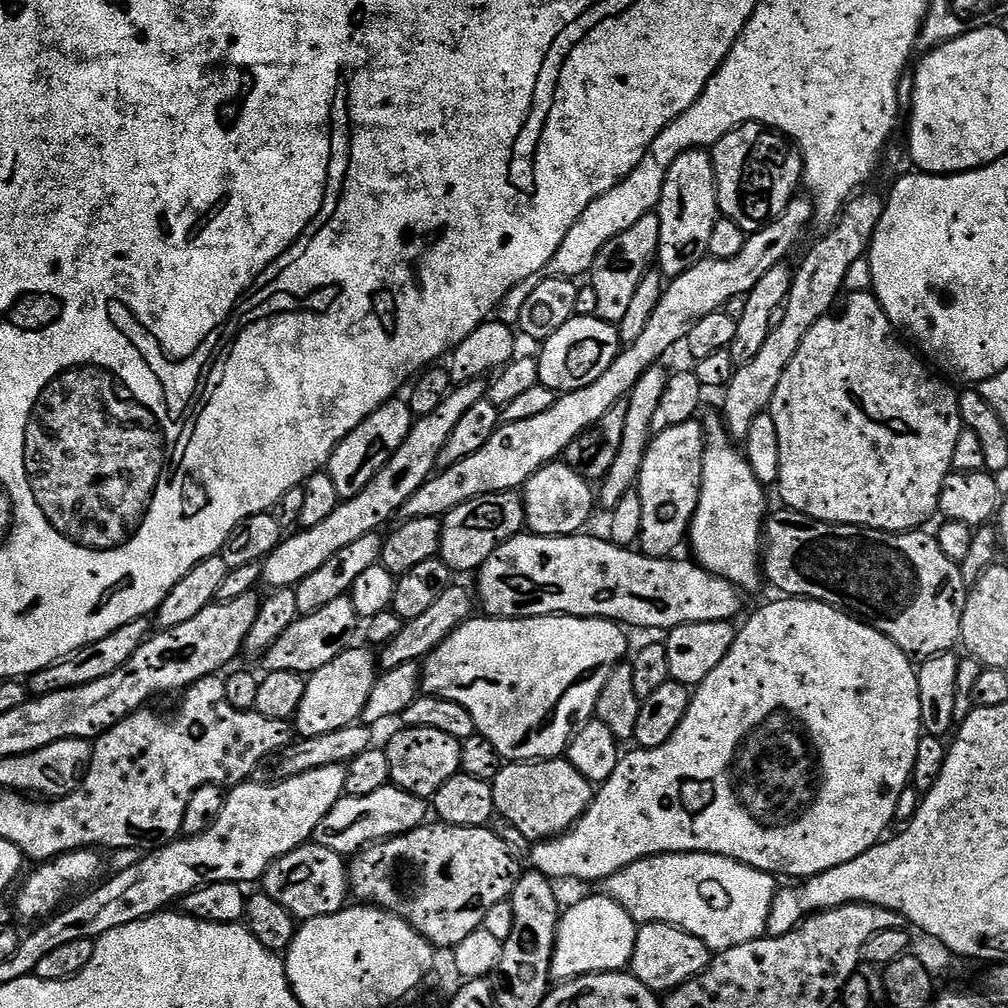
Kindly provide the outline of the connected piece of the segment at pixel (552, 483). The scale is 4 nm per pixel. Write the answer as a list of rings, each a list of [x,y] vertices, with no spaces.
[[[563,462],[542,466],[522,489],[524,497],[524,522],[533,536],[575,536],[583,533],[592,516],[592,507],[598,504],[593,485]]]

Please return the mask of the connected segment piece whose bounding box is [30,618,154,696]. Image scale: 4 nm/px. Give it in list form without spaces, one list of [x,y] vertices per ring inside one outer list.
[[[151,619],[135,620],[110,634],[106,634],[106,638],[102,638],[93,644],[87,644],[84,648],[79,648],[77,652],[65,656],[57,664],[51,664],[42,670],[38,670],[30,678],[31,695],[45,696],[46,694],[54,694],[58,690],[86,686],[86,682],[98,682],[98,678],[106,678],[110,674],[114,674],[114,670],[123,666],[138,650],[138,646],[144,644],[153,628],[154,624]]]

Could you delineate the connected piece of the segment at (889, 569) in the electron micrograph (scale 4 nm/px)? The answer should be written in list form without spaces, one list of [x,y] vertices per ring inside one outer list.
[[[773,511],[767,517],[764,525],[764,543],[762,545],[762,576],[767,583],[769,580],[780,591],[777,593],[788,598],[817,600],[823,604],[847,610],[851,615],[870,625],[871,628],[877,628],[882,634],[886,634],[890,638],[890,642],[894,642],[905,654],[920,662],[929,660],[931,656],[937,656],[943,652],[951,652],[957,647],[960,638],[960,627],[962,626],[964,603],[968,600],[970,588],[962,578],[959,564],[954,563],[950,558],[946,558],[946,554],[942,554],[942,546],[938,546],[936,537],[931,531],[883,532],[877,528],[866,528],[863,524],[827,524],[821,520],[810,518],[801,512],[779,511],[776,513]]]

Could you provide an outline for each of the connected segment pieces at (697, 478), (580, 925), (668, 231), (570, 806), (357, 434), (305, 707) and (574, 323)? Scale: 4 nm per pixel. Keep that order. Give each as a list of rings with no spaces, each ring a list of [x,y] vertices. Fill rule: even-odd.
[[[699,419],[670,426],[670,430],[655,433],[648,441],[638,477],[642,498],[642,530],[639,551],[654,558],[668,558],[689,535],[694,510],[698,506],[702,470],[704,469],[704,426]]]
[[[601,894],[601,896],[588,896],[585,900],[580,900],[577,904],[572,904],[563,909],[562,915],[560,917],[560,925],[556,931],[556,949],[552,955],[552,980],[556,982],[563,982],[565,980],[573,980],[579,976],[589,976],[590,974],[598,974],[599,972],[622,972],[625,971],[632,963],[632,955],[634,954],[634,942],[636,941],[636,921],[630,918],[630,914],[624,907],[617,902],[617,900],[612,899],[611,896],[607,894]]]
[[[697,146],[688,148],[686,154],[678,154],[670,174],[666,174],[666,186],[662,186],[658,215],[660,233],[655,263],[665,277],[680,276],[708,256],[710,237],[722,216],[711,151]]]
[[[567,758],[505,763],[491,786],[497,813],[504,815],[528,842],[550,840],[573,828],[594,799],[594,785],[582,778]]]
[[[393,398],[378,406],[374,414],[367,416],[357,428],[346,434],[344,441],[332,451],[326,465],[326,471],[330,478],[334,478],[334,486],[341,500],[349,500],[362,494],[362,490],[366,490],[366,486],[374,482],[378,470],[382,470],[382,466],[386,466],[386,462],[394,458],[398,446],[406,442],[406,434],[410,434],[413,419],[407,399]]]
[[[347,648],[345,652],[338,654],[338,658],[334,658],[334,662],[326,662],[322,670],[307,677],[306,694],[302,694],[302,706],[298,706],[294,717],[294,732],[297,737],[309,740],[322,734],[334,734],[334,730],[342,730],[363,717],[364,707],[378,679],[377,653],[364,648]]]
[[[578,316],[566,322],[557,333],[551,334],[548,340],[543,341],[540,352],[539,383],[552,392],[563,394],[582,390],[582,386],[590,386],[590,382],[598,382],[606,370],[614,362],[620,352],[620,329],[617,325],[608,324],[594,316]]]

